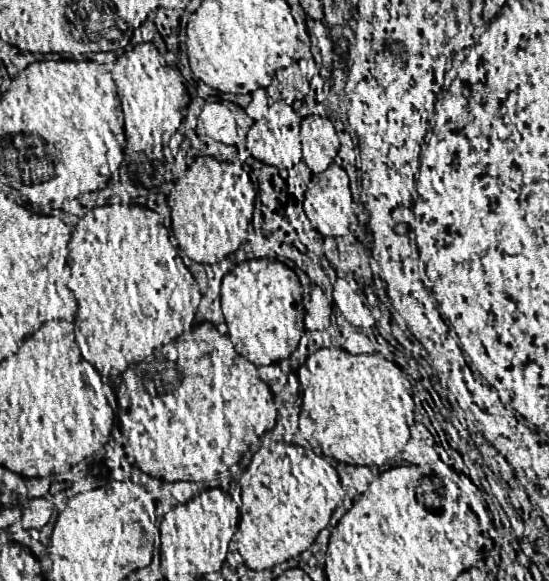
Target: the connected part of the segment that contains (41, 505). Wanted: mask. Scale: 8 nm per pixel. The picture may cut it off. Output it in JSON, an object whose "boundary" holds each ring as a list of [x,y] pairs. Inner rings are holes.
{"boundary":[[[30,499],[22,513],[22,527],[24,529],[42,529],[52,517],[52,503],[46,499]]]}

